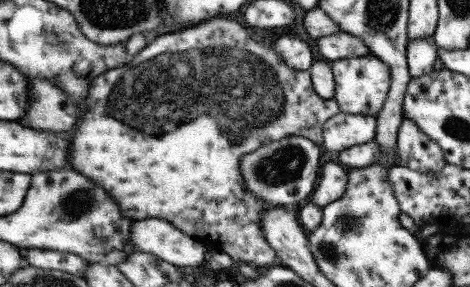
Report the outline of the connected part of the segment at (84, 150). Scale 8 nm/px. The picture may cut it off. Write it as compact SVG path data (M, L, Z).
M218 16L202 23L187 26L184 29L179 28L172 32L162 31L157 33L156 37L151 39L126 63L118 68L105 70L96 78L93 78L89 84L89 91L88 98L86 98L88 102L85 103L88 104L88 112L82 114L82 118L78 122L78 128L74 130L70 162L72 162L72 168L78 174L82 174L82 176L90 178L92 182L100 184L110 194L110 198L114 198L114 202L118 202L118 206L122 206L122 210L120 210L122 215L133 221L145 218L167 220L180 232L200 240L204 246L228 254L233 262L247 263L257 269L263 269L278 263L274 249L266 242L259 227L259 216L264 211L272 207L278 207L278 205L269 204L269 202L256 198L245 188L242 175L238 170L238 158L242 154L248 154L250 151L256 150L262 143L278 141L288 135L302 135L318 146L321 144L322 125L327 118L334 116L339 108L338 103L334 102L333 99L324 100L316 95L311 83L309 69L294 70L286 66L275 53L275 50L271 49L269 43L252 41L251 38L248 38L248 34L246 34L242 25Z

